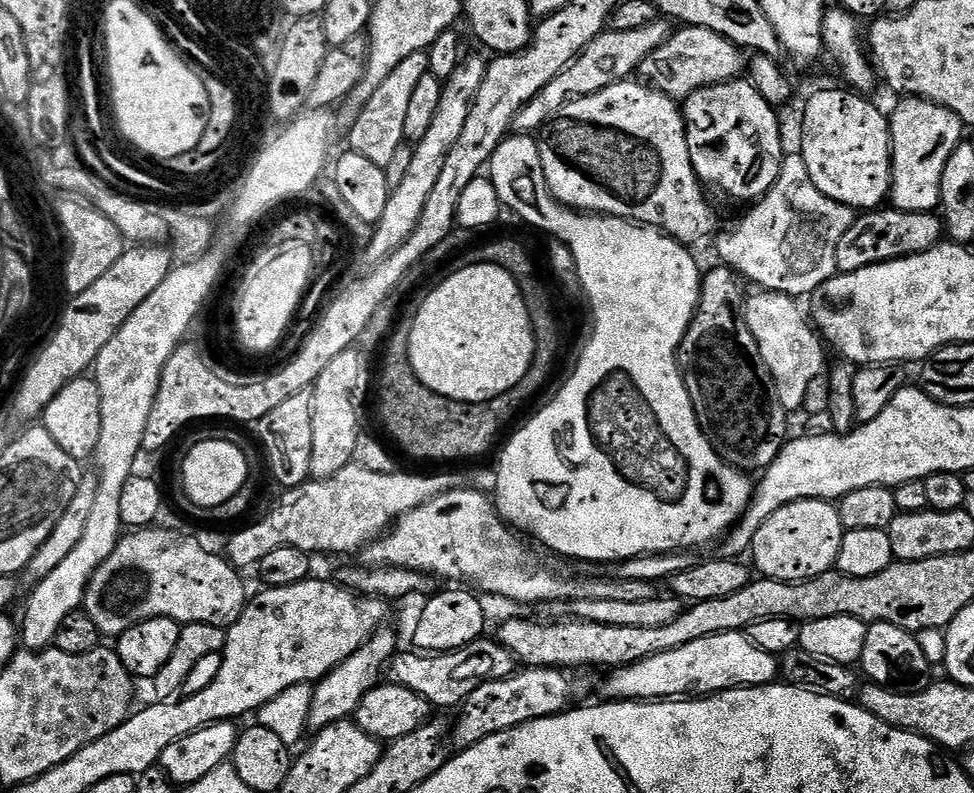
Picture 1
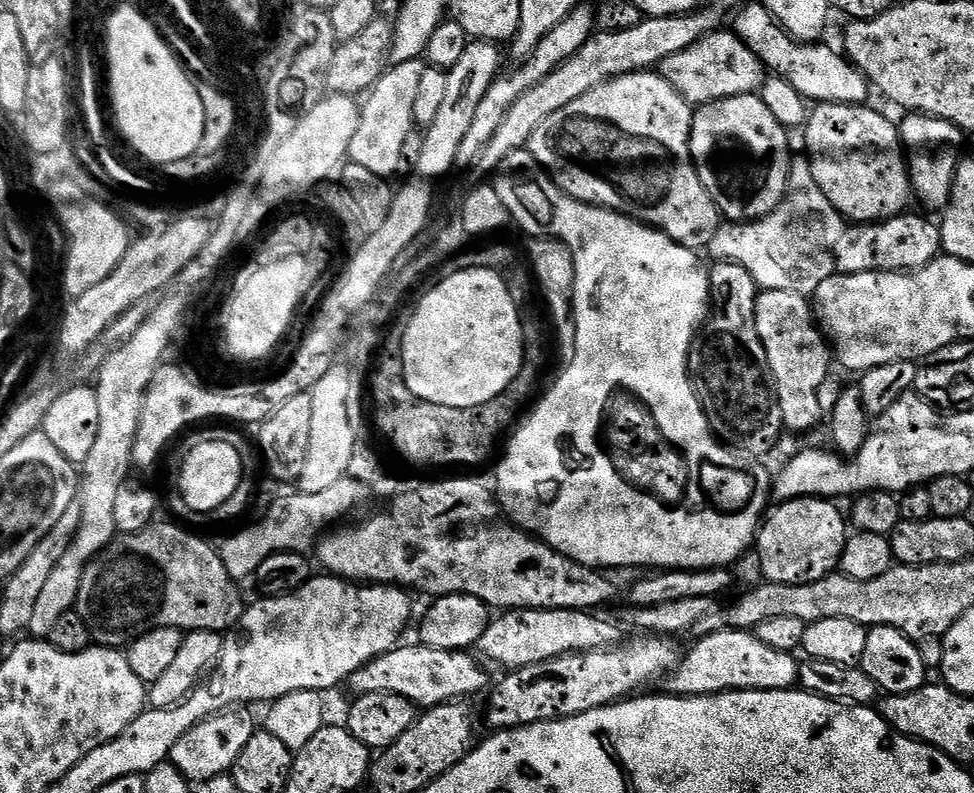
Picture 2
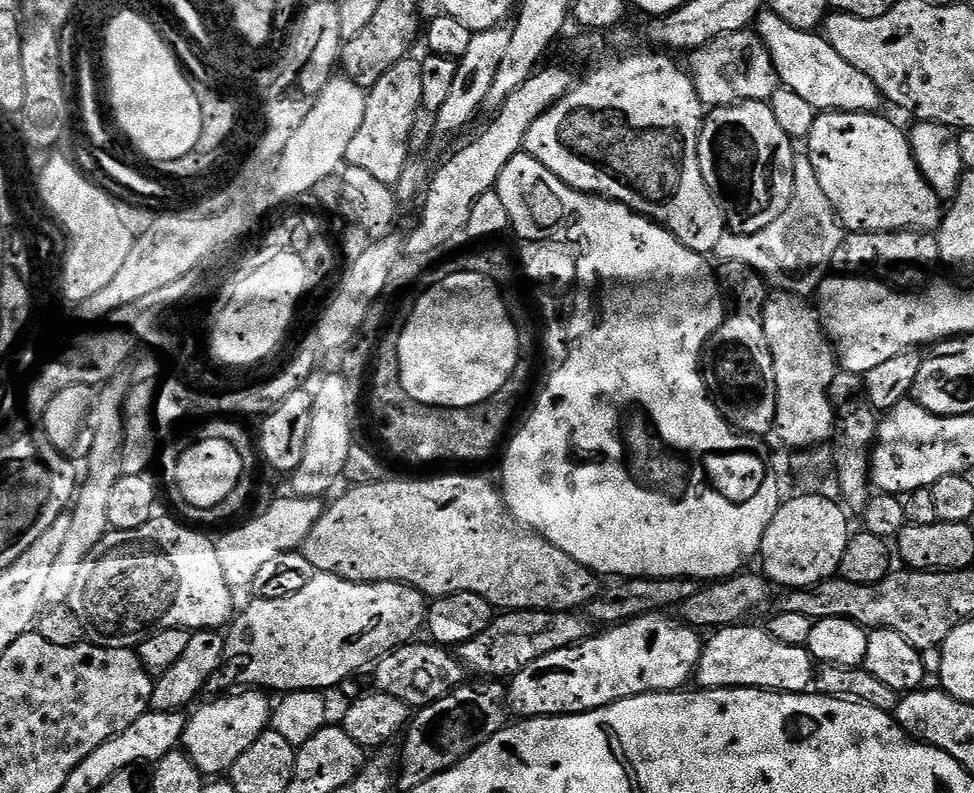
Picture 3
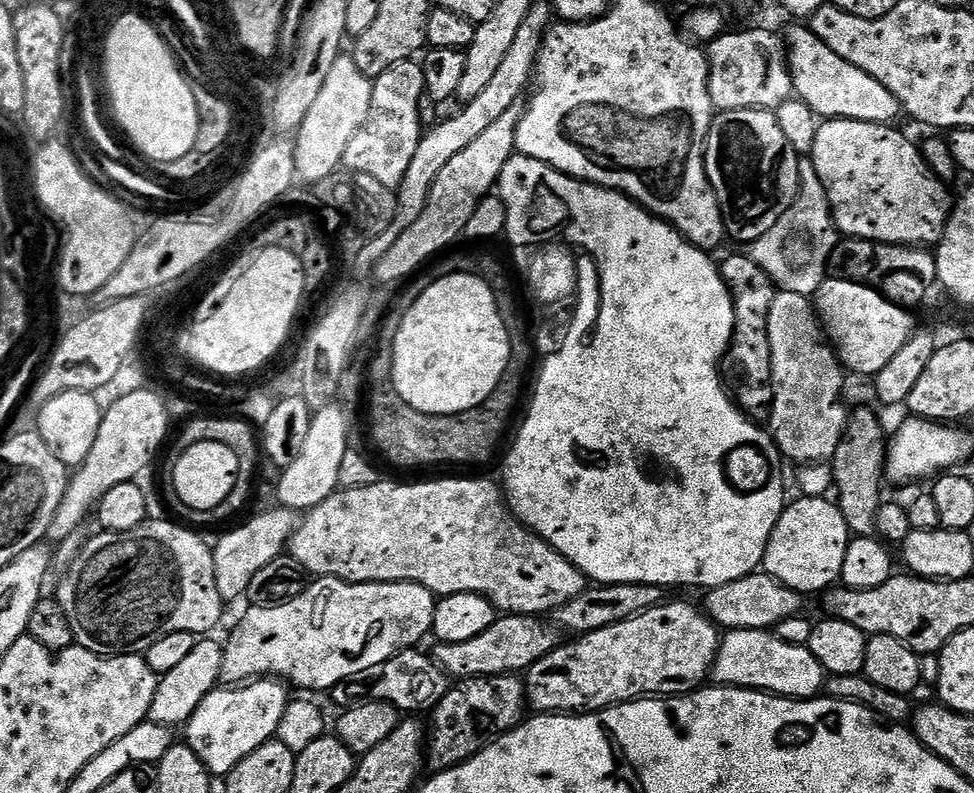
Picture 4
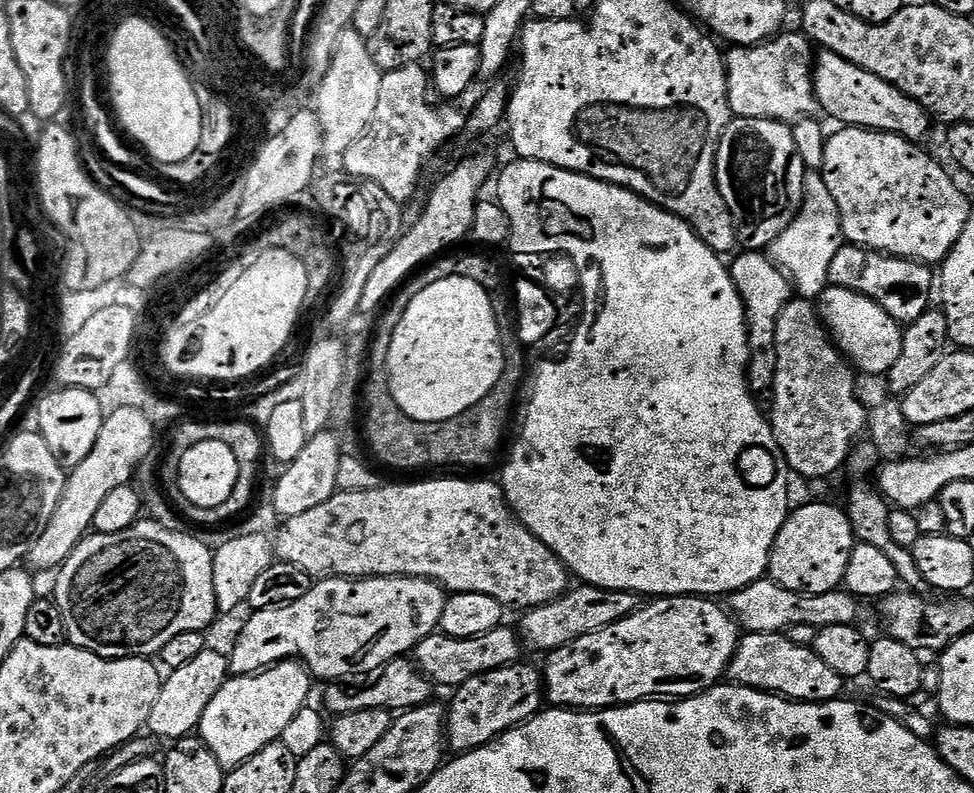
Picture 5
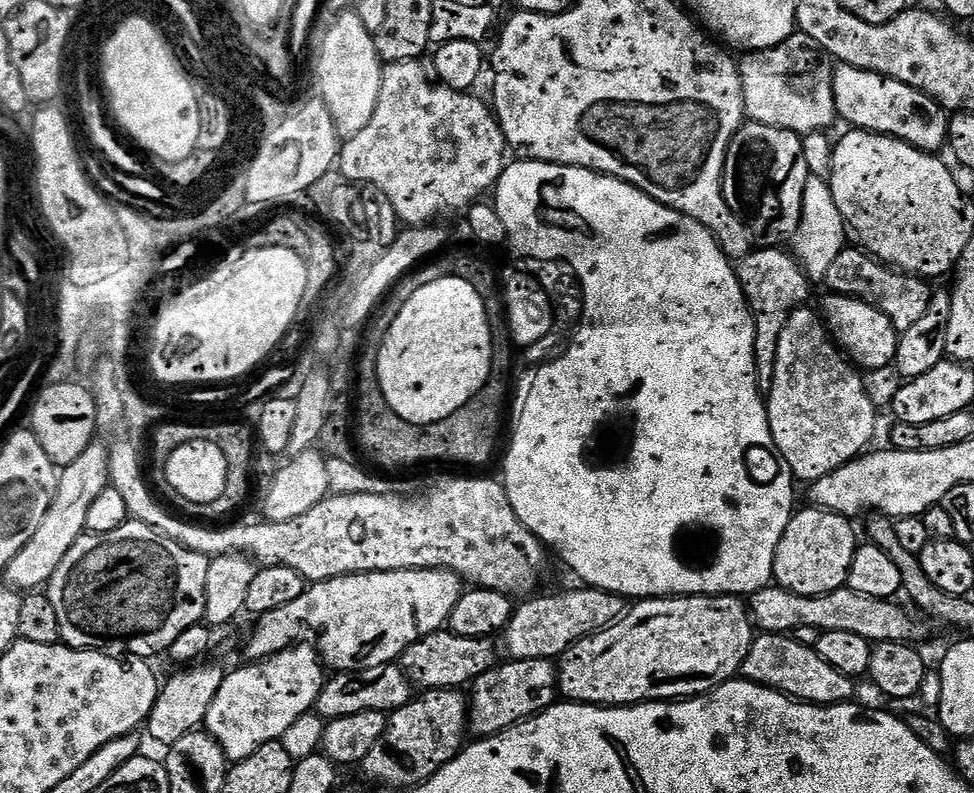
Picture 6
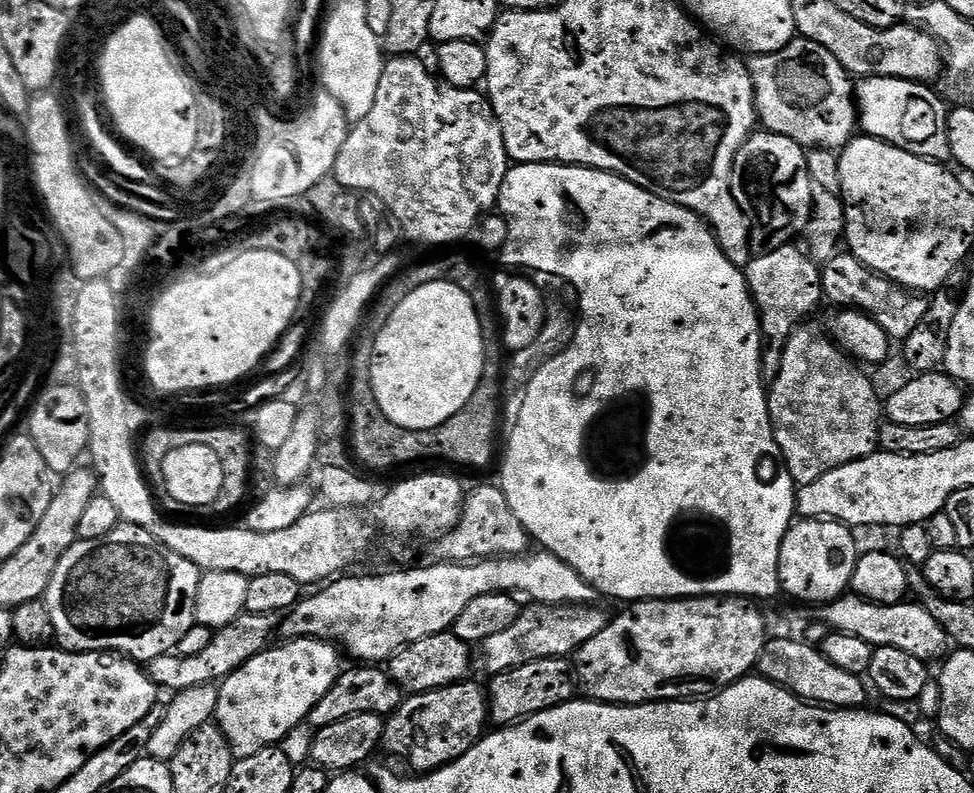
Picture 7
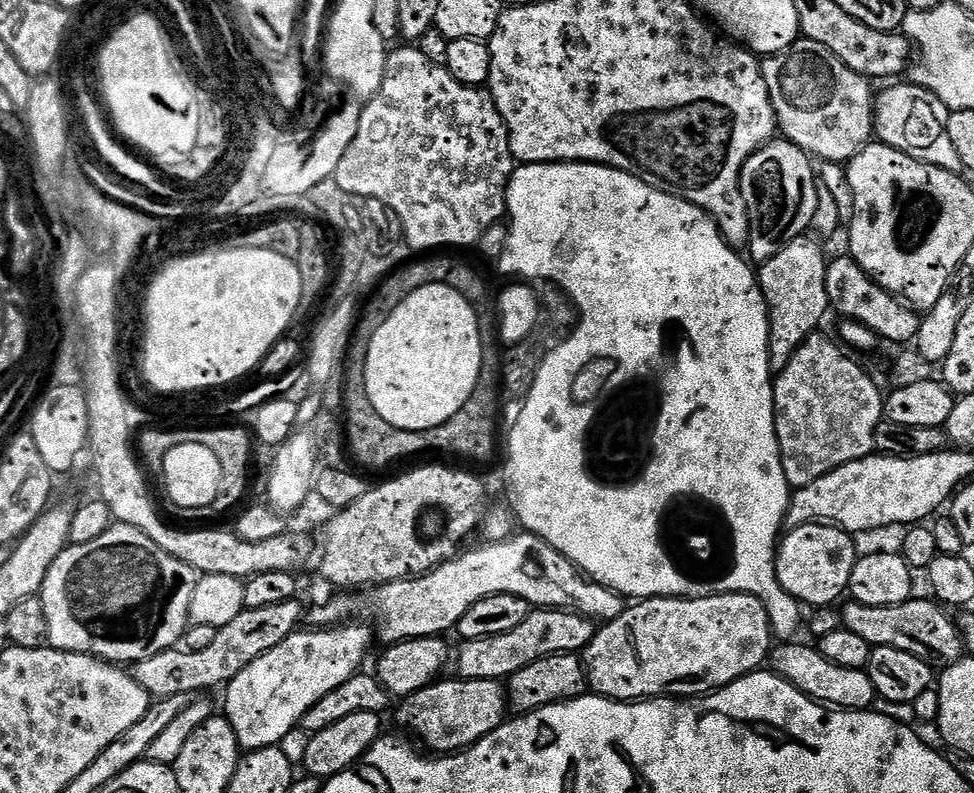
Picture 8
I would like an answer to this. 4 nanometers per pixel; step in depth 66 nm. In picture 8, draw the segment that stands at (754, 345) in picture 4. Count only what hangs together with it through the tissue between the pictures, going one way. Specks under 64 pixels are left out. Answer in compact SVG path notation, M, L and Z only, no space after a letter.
M805 234L784 245L774 258L763 261L758 268L760 289L768 307L768 353L773 373L790 366L790 358L802 346L807 336L813 335L830 305L826 294L826 270L829 257L815 235Z

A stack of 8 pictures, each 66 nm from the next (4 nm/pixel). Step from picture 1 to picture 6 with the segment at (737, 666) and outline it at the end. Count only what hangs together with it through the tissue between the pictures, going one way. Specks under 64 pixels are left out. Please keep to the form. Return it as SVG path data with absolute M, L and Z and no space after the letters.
M760 634L753 639L752 649L742 669L745 680L761 684L763 688L772 688L783 692L792 699L810 704L847 704L856 692L853 677L842 674L822 659L815 648L799 644L788 634Z

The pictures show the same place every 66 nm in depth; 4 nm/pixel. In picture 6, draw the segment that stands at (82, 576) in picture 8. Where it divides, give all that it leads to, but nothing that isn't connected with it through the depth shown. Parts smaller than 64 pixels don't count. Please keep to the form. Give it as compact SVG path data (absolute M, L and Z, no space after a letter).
M129 519L118 530L101 536L80 536L70 546L70 554L62 558L62 566L54 570L46 588L46 595L54 602L58 623L62 625L61 641L70 648L107 650L125 657L153 658L159 652L167 653L182 630L190 630L190 626L205 619L209 563L209 557L182 546L174 538L166 538L166 534L140 520Z

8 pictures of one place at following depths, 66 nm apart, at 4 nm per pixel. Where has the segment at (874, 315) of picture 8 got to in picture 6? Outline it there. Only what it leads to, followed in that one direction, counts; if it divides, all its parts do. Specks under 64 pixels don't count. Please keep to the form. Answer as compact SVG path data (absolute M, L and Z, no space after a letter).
M846 246L840 254L834 259L827 271L823 283L828 286L829 293L838 296L849 296L855 300L866 302L870 306L874 306L878 310L882 310L882 314L886 314L886 318L890 318L890 322L895 326L897 333L910 330L910 326L915 326L922 318L922 314L926 314L926 310L930 307L932 301L933 285L928 284L929 281L923 276L913 276L910 272L901 272L887 264L882 260L876 259L875 256L868 255L863 248L859 246Z

